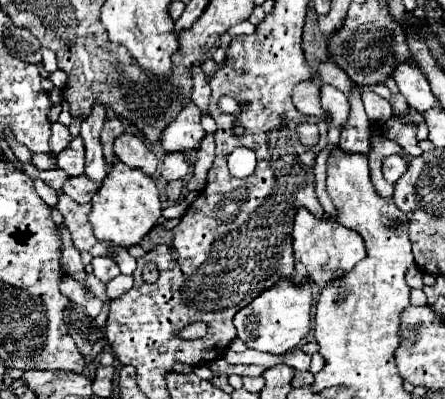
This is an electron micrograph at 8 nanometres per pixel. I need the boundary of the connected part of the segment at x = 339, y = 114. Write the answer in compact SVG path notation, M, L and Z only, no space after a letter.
M322 85L320 87L320 101L322 101L322 109L328 115L326 125L328 127L340 127L348 117L348 99L346 99L346 95L340 89L332 87L332 85Z

